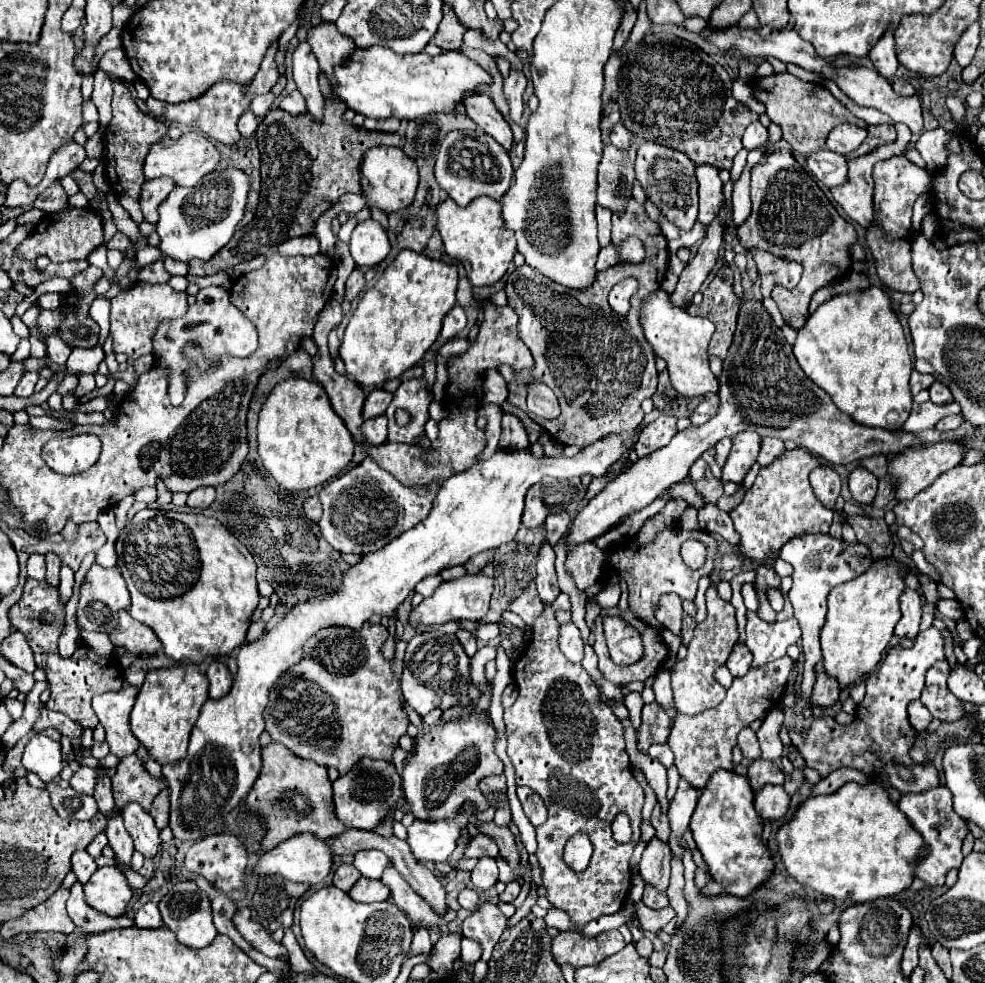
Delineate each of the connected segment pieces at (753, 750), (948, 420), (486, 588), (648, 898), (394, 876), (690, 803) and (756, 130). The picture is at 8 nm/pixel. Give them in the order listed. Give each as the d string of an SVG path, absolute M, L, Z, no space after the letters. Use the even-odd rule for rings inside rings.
M749 727L739 733L739 747L743 751L743 757L747 757L749 761L761 759L761 747L759 747L757 735Z
M949 415L949 417L943 417L943 419L935 425L935 429L937 429L937 431L953 431L953 429L957 429L961 423L963 423L963 417L961 417L961 415Z
M465 575L459 579L443 581L431 599L423 599L409 615L409 625L419 629L421 625L443 625L449 621L481 621L489 611L489 599L493 591L493 579L483 575Z
M645 885L643 903L651 909L663 909L663 907L669 907L669 897L667 897L667 893L661 893L661 891L653 889L651 885Z
M389 863L385 867L385 873L381 875L381 881L391 889L391 901L407 911L411 915L413 921L417 921L421 927L437 927L437 925L445 925L445 923L451 923L455 919L455 911L449 909L449 913L445 917L439 917L433 913L433 909L427 905L427 901L423 901L411 887L409 883L397 873L395 865Z
M681 779L675 797L669 801L669 809L667 809L667 817L669 817L669 825L671 825L669 847L677 859L683 859L685 849L683 849L681 841L683 841L683 835L691 821L691 815L697 807L697 799L699 799L699 791L693 785L689 785L685 779Z
M759 121L757 123L751 123L747 129L745 129L745 135L743 135L743 147L745 149L759 149L759 147L765 147L769 141L769 131L767 127L763 127Z

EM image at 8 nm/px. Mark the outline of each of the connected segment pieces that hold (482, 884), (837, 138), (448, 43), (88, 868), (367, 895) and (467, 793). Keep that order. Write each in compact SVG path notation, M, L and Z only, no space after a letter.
M483 857L483 859L479 859L477 867L471 871L471 881L473 881L473 885L475 885L477 891L485 891L485 889L489 889L489 887L495 885L497 875L499 875L499 871L497 871L495 859Z
M837 125L829 135L827 135L827 149L833 153L841 153L841 155L849 155L851 151L855 151L863 139L867 137L867 129L861 129L857 125Z
M443 5L443 21L441 21L441 29L435 35L435 43L443 49L443 51L459 51L461 43L463 43L463 33L465 27L457 21L457 15L453 13L453 9L449 5Z
M85 849L73 853L73 857L71 857L71 869L75 871L75 875L77 875L77 879L81 883L87 883L89 881L91 873L95 871L93 865L95 865L95 861L93 861L93 857Z
M361 877L353 889L349 891L351 899L359 903L373 903L373 901L387 901L389 899L389 889L381 881L373 881L367 877Z
M477 711L469 721L455 721L455 723L445 723L445 725L435 723L431 731L421 737L421 741L417 743L415 755L407 759L403 767L403 789L405 789L405 797L415 819L441 821L445 817L453 817L453 813L457 813L457 809L465 801L479 801L479 787L477 787L479 779L487 775L503 773L503 763L495 755L493 739L495 739L495 729L489 723L485 711Z

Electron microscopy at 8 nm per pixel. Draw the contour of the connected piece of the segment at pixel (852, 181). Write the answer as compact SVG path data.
M895 123L895 129L897 129L897 141L893 145L883 145L883 147L877 147L875 151L867 153L867 155L861 155L861 157L855 157L855 159L847 159L847 165L849 165L849 177L845 181L845 185L837 185L837 189L831 189L833 193L833 199L843 207L843 211L855 221L859 223L861 227L869 227L869 223L873 221L873 205L871 205L871 191L873 191L873 177L871 177L871 171L873 171L873 165L877 161L883 161L887 157L893 157L893 155L903 155L907 145L911 143L911 129L907 125L901 125L901 123Z

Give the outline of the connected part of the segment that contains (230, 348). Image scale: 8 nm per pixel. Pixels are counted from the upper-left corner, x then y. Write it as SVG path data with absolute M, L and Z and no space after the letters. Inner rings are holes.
M205 287L197 293L197 303L187 311L185 317L173 319L173 321L163 321L157 329L157 335L153 339L155 347L155 365L171 367L171 379L169 379L169 395L173 405L181 405L183 395L185 395L185 367L187 359L181 353L181 347L187 341L197 341L203 347L203 353L207 359L217 359L225 353L237 355L237 357L247 357L257 349L257 331L249 323L249 319L231 305L229 301L229 291L225 287Z

